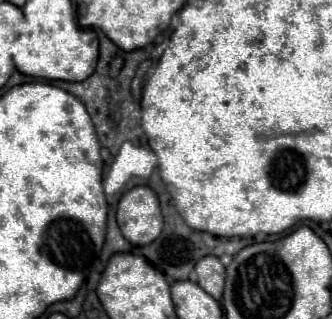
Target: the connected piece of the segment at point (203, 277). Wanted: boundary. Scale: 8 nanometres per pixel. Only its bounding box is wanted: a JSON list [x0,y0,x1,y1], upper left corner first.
[196,256,226,300]

